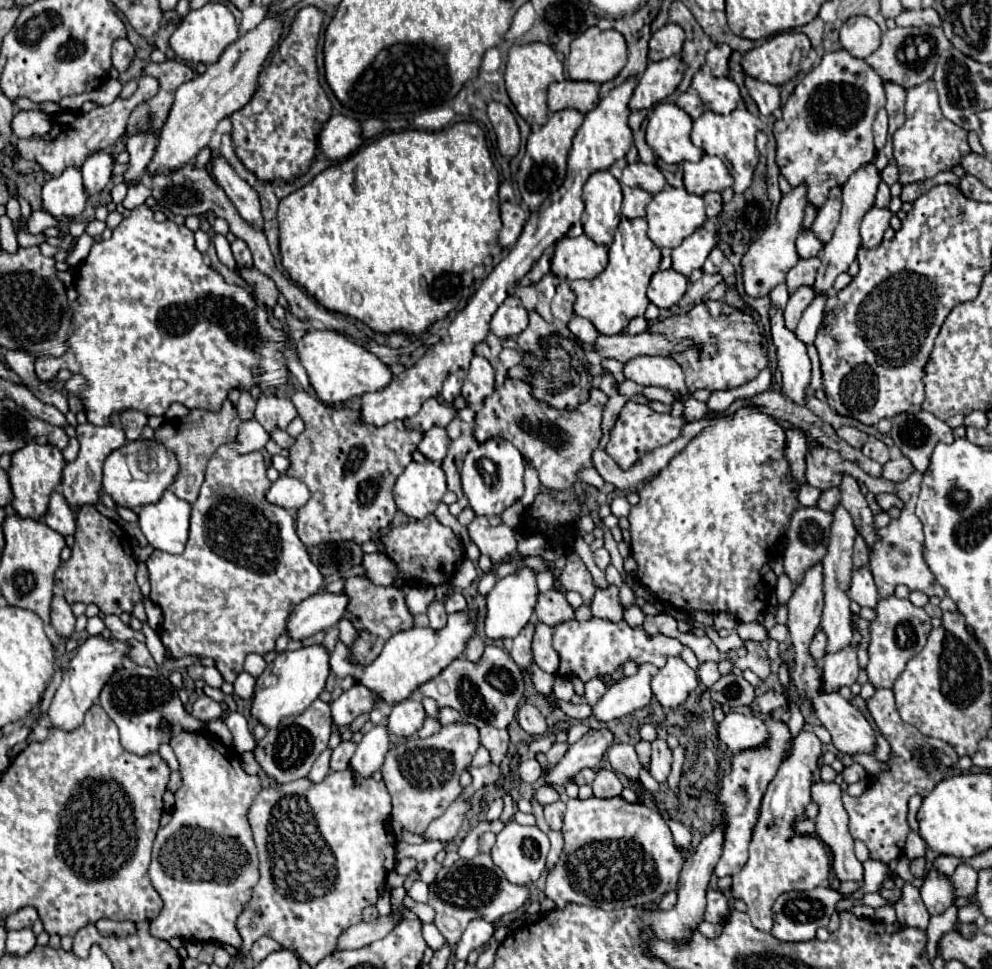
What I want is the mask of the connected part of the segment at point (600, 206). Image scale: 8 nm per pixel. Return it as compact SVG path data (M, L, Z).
M609 171L593 173L583 187L583 203L585 203L585 209L581 215L581 223L583 223L585 235L599 245L605 245L605 247L611 245L613 235L619 225L619 217L621 217L621 185L619 185L619 181Z

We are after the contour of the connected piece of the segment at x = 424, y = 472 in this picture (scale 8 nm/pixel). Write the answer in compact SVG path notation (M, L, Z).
M411 461L405 467L405 471L397 477L393 495L397 507L405 515L413 519L425 519L437 509L445 491L447 481L439 465L431 461L425 463Z

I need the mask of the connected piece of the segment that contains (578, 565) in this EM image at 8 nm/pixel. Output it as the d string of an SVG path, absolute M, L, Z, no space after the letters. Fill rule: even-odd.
M575 551L565 553L567 557L567 565L559 575L559 591L567 593L567 591L575 591L583 597L583 603L589 607L595 595L595 585L591 579L589 569L585 567L585 563L581 561L581 557Z

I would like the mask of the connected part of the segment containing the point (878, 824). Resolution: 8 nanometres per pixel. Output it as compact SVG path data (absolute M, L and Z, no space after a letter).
M877 689L875 695L867 701L867 707L881 735L893 747L893 757L887 761L891 769L873 777L871 787L861 797L853 799L849 795L843 795L843 807L849 813L851 837L863 841L869 847L871 859L889 863L897 859L901 855L901 849L905 847L905 839L909 833L907 825L909 797L915 793L919 793L921 797L931 793L931 789L947 777L947 769L951 769L959 757L951 745L939 739L923 737L913 725L903 723L903 719L897 713L891 689Z

